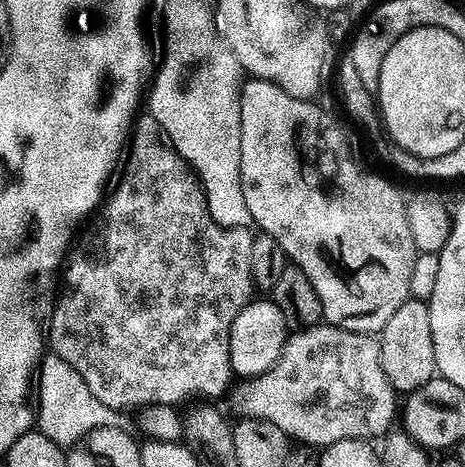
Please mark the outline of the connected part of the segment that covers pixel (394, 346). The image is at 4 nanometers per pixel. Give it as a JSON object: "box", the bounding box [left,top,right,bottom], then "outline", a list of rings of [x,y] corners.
{"box":[379,299,437,395],"outline":[[[410,299],[387,319],[379,334],[383,369],[398,394],[408,395],[426,385],[437,373],[435,343],[431,333],[431,311],[424,301]]]}

